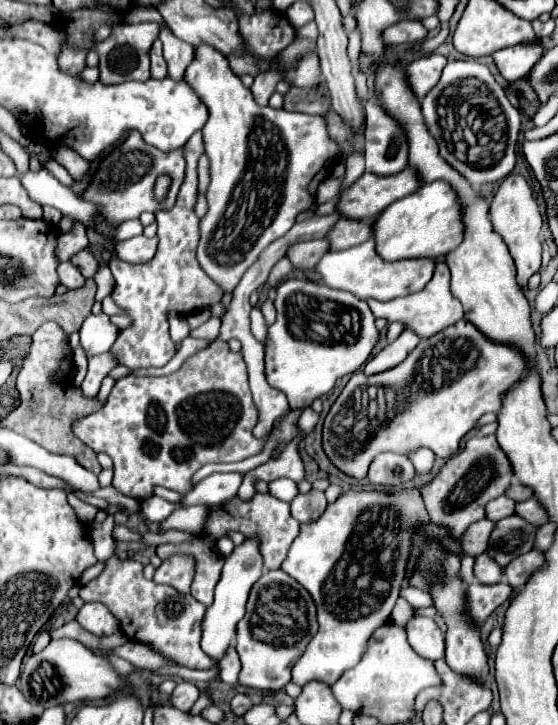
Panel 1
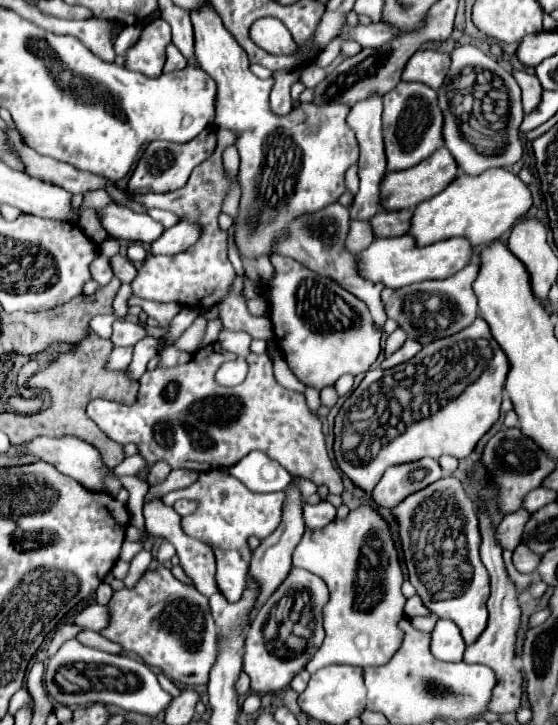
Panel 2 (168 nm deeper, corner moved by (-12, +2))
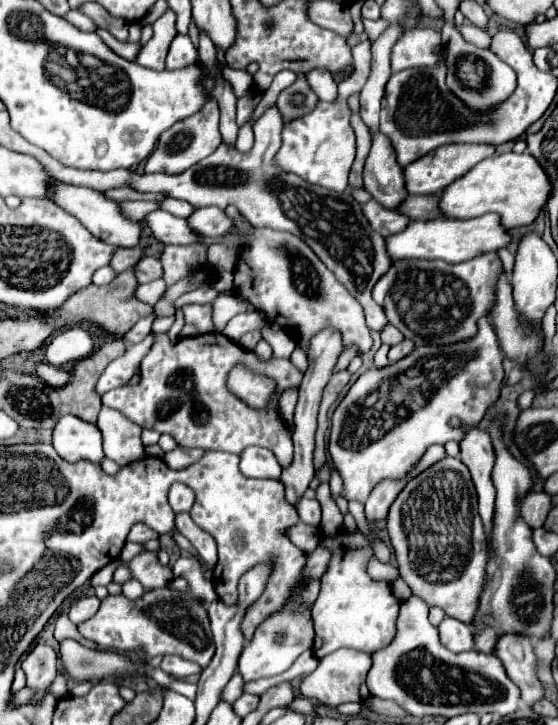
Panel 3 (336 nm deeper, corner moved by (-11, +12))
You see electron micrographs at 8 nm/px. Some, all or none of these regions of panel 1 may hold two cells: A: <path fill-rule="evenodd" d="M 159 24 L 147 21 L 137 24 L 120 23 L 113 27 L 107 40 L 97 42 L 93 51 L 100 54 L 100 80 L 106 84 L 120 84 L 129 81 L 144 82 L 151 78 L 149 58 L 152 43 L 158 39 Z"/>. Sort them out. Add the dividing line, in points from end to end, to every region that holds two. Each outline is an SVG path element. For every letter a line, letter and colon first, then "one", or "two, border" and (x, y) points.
A: one

